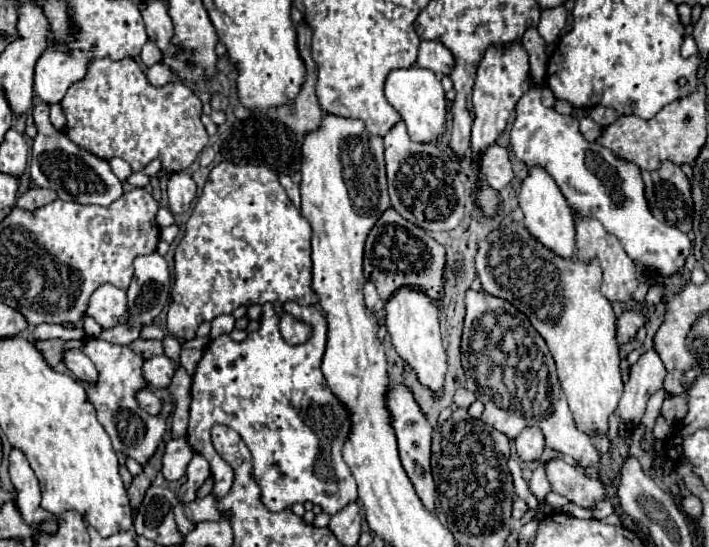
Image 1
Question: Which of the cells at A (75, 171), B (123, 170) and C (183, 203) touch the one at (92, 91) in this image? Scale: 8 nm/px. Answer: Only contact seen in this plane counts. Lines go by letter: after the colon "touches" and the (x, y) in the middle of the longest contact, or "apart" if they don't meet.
A: touches (84, 148)
B: touches (122, 159)
C: touches (174, 173)

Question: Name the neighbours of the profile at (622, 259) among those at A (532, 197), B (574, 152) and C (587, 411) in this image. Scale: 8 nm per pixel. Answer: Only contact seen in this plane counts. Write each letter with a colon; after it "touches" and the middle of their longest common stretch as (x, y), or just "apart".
A: touches (574, 235)
B: touches (614, 235)
C: touches (601, 275)

